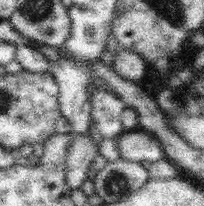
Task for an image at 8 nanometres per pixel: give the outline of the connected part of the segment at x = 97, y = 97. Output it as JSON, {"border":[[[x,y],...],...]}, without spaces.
{"border":[[[96,87],[89,94],[89,105],[92,119],[102,137],[118,137],[127,131],[122,127],[120,119],[127,105],[114,92]]]}

